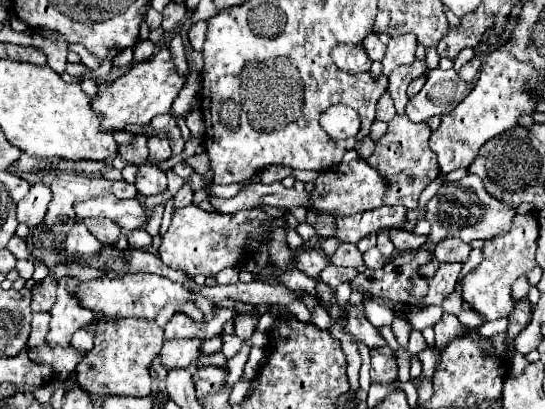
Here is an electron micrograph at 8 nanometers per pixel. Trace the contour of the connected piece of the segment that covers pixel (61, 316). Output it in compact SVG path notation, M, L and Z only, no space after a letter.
M67 278L59 280L57 302L49 310L51 322L49 322L49 332L47 332L45 344L51 348L57 348L57 346L67 348L71 342L71 336L81 326L91 324L95 318L95 312L81 308L79 302L75 302L75 298L71 298L71 292L67 290L67 286L63 286L63 282L67 282Z

